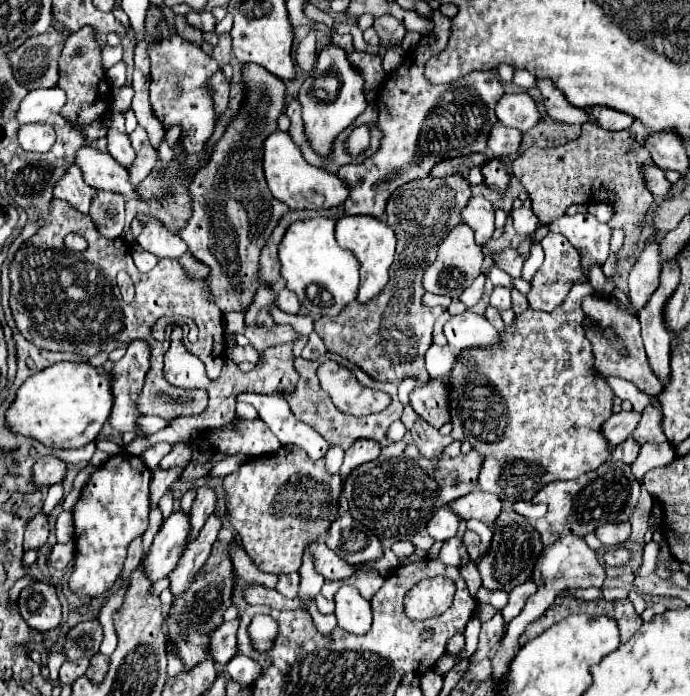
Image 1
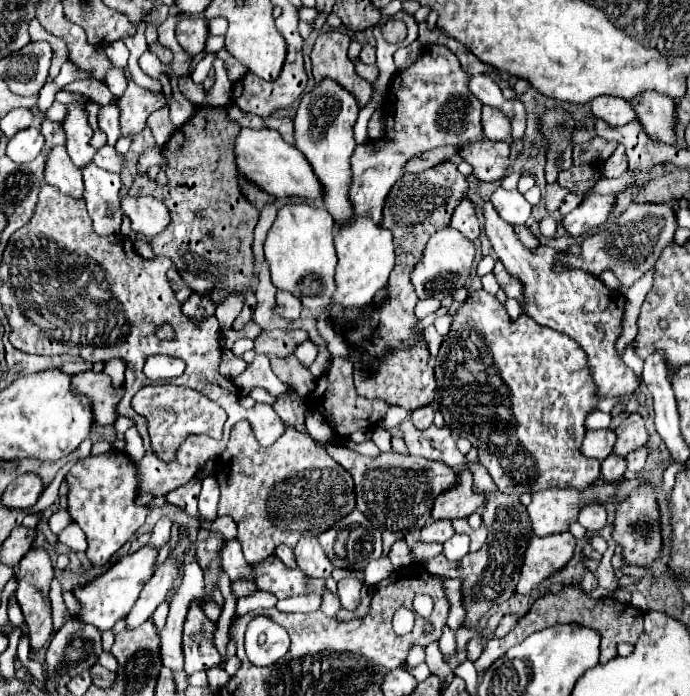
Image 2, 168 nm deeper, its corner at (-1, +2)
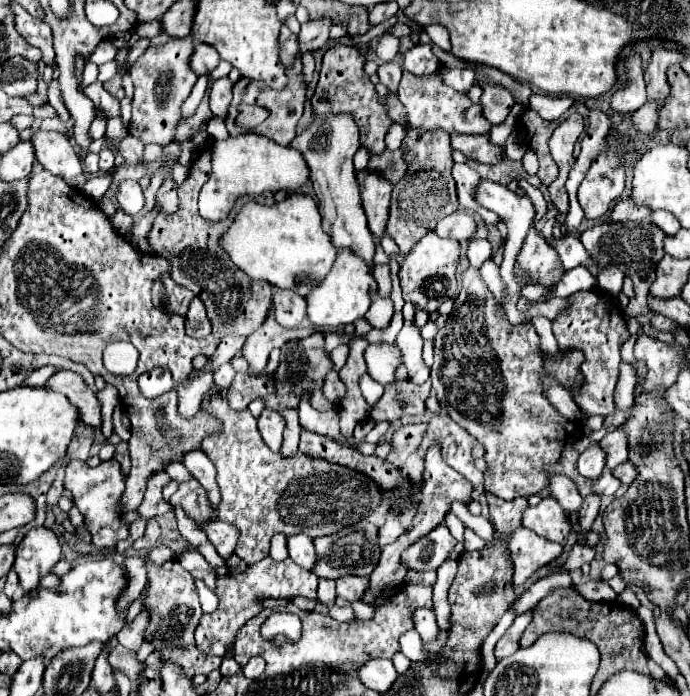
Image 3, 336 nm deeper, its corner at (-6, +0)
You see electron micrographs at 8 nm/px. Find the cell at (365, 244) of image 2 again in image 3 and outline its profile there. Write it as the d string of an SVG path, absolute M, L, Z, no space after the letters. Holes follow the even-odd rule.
M339 251L333 269L327 273L323 283L315 287L305 299L307 299L307 319L309 323L319 329L319 327L343 327L349 323L355 323L361 319L367 309L369 309L369 289L375 289L377 283L367 269L365 261L359 259L351 251Z

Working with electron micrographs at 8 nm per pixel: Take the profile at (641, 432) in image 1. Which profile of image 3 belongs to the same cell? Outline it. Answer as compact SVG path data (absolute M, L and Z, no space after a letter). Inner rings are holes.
M615 429L613 433L607 433L601 441L599 447L607 453L605 467L615 469L619 463L627 461L627 435L621 429Z

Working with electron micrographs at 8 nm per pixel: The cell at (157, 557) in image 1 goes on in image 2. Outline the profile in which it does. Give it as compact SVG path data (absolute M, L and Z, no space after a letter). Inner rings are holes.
M146 545L140 551L136 551L136 553L128 555L128 557L124 557L124 559L120 559L102 577L94 579L86 587L74 589L74 595L80 599L82 609L84 609L80 621L96 625L100 631L106 631L106 629L114 627L114 623L118 619L126 617L126 613L132 609L134 601L138 599L138 593L140 593L142 585L154 575L156 559L158 559L158 549L152 547L152 545Z

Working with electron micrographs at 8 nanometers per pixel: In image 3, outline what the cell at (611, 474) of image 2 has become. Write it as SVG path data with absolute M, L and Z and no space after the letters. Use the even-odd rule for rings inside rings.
M605 471L597 481L595 481L595 493L601 495L601 497L611 497L617 489L619 489L619 479L615 479L609 471Z

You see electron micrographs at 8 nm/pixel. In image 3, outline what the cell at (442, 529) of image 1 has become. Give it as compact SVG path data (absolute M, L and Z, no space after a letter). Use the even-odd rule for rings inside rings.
M441 523L431 533L427 533L423 539L409 547L411 565L407 565L407 551L403 551L401 563L411 571L437 571L441 563L449 559L449 553L453 551L455 543L455 537Z

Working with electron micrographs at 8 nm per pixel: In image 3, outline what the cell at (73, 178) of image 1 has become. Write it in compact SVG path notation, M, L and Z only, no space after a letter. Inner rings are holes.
M33 127L31 143L35 149L35 159L43 169L65 179L69 187L75 187L75 191L83 189L85 175L81 157L75 153L71 141L63 133Z

